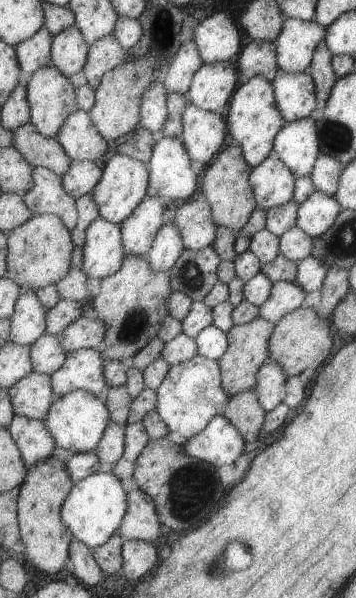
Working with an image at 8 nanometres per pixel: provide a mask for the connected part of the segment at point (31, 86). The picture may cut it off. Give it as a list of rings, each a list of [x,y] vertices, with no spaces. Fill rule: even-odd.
[[[55,66],[46,67],[36,71],[25,78],[28,102],[31,106],[31,123],[37,127],[45,137],[55,138],[61,131],[62,125],[68,117],[79,111],[77,103],[77,89],[70,83],[70,79]]]

